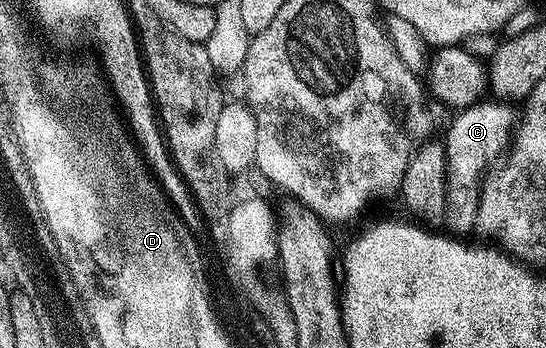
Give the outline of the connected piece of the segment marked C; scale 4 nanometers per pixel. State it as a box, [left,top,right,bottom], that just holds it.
[442,100,514,236]

